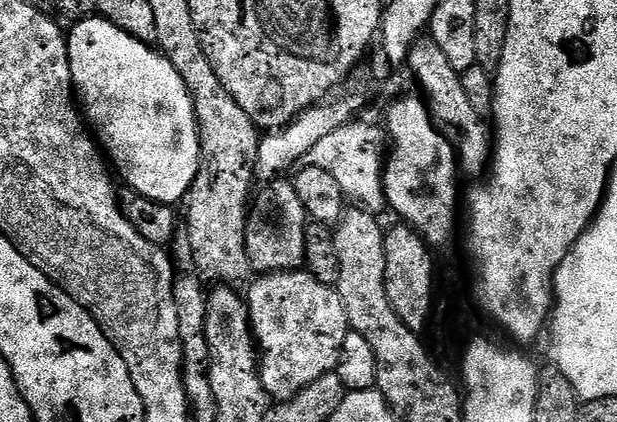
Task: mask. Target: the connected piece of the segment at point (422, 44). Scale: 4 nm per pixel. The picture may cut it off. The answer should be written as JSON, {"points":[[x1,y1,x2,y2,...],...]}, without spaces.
{"points":[[423,35,414,42,406,65,414,76,415,83,422,88,420,93,427,109,430,110,431,118,441,126,450,144,453,145,459,170,465,176,467,173,470,177,485,178,492,165,496,137,487,118,478,113,468,99,468,94,464,91,462,74,456,71,456,67,452,67,452,63,448,63,444,51,440,51,438,44,429,35]]}

